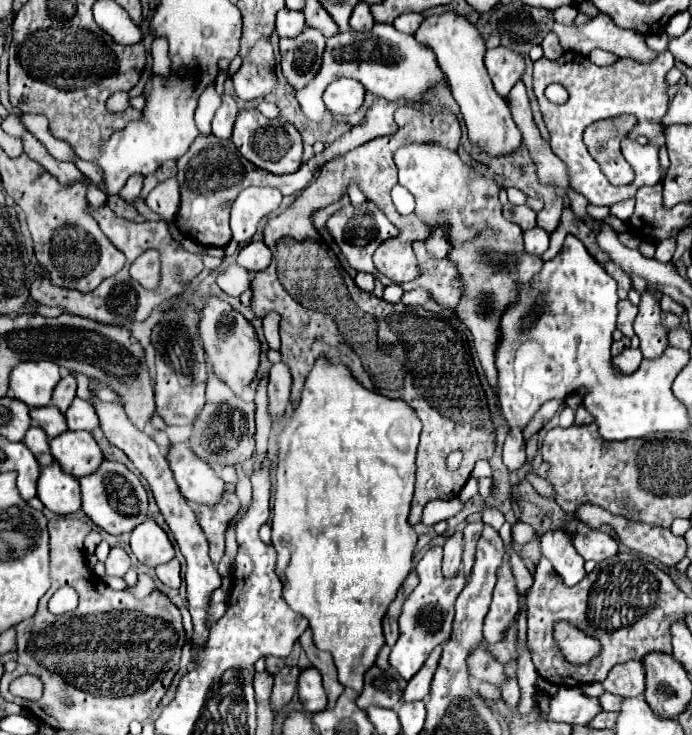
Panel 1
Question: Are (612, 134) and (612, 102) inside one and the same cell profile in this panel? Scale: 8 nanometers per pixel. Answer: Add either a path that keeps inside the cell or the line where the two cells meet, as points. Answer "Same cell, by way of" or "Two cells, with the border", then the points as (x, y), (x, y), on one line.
Two cells, with the border (633, 168), (622, 154), (621, 141), (637, 125), (638, 120), (636, 116), (623, 114), (593, 122), (585, 128), (583, 134)

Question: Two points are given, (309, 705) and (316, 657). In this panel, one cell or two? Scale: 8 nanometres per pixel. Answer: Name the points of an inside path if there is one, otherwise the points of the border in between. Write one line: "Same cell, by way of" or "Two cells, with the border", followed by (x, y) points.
Two cells, with the border (312, 667), (315, 667), (321, 673), (322, 683), (328, 696), (328, 709)

